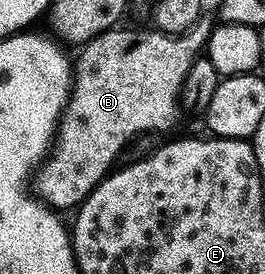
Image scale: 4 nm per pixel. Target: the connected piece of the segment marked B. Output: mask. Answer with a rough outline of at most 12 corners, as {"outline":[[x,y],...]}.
{"outline":[[214,26],[99,33],[78,50],[35,171],[80,207],[121,150],[176,125]]}

